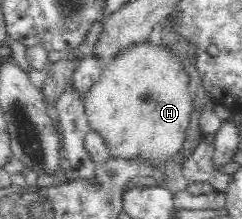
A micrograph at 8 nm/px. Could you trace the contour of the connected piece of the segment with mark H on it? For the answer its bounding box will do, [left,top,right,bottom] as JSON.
[83,42,193,173]

